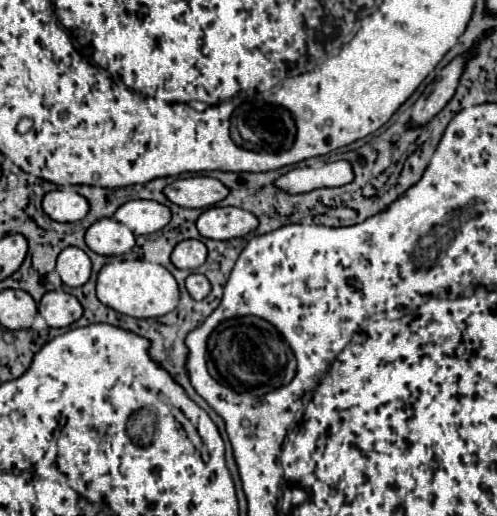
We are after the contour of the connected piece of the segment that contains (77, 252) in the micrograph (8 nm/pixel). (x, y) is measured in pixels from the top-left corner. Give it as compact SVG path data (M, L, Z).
M69 246L57 258L57 274L65 286L83 286L91 274L91 260L81 248Z

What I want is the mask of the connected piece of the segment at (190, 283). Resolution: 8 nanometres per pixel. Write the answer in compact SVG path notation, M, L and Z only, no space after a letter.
M189 274L185 286L187 286L187 292L195 300L203 300L209 294L209 290L211 290L211 284L209 284L209 280L203 274Z

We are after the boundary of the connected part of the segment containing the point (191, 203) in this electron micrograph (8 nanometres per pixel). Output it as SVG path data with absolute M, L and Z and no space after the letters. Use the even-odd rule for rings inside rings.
M191 176L179 178L165 188L167 198L183 208L209 208L225 200L229 188L209 176Z

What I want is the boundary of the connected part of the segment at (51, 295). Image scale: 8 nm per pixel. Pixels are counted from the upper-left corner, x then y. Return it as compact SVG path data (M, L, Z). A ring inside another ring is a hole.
M61 288L47 292L39 302L39 314L51 328L65 328L83 316L83 306L73 294Z

